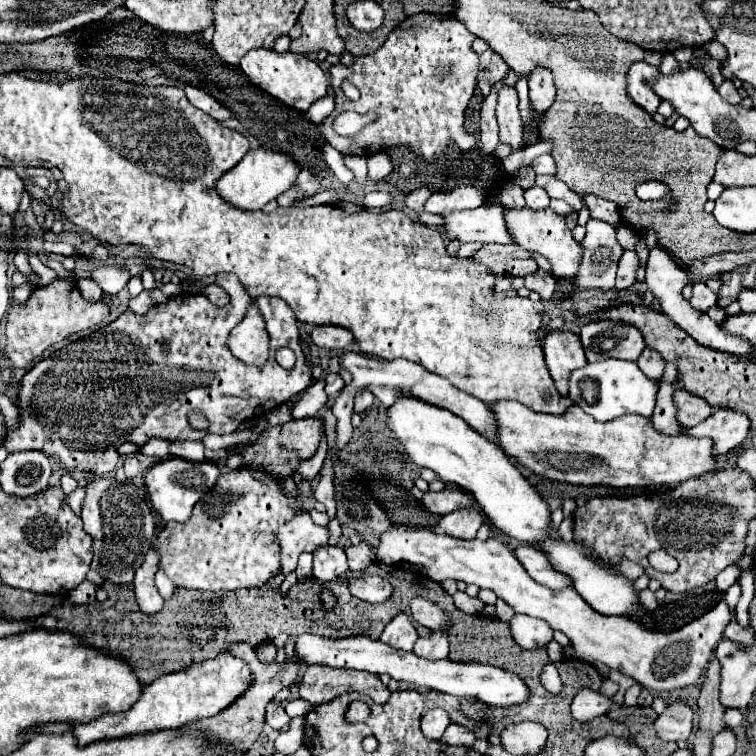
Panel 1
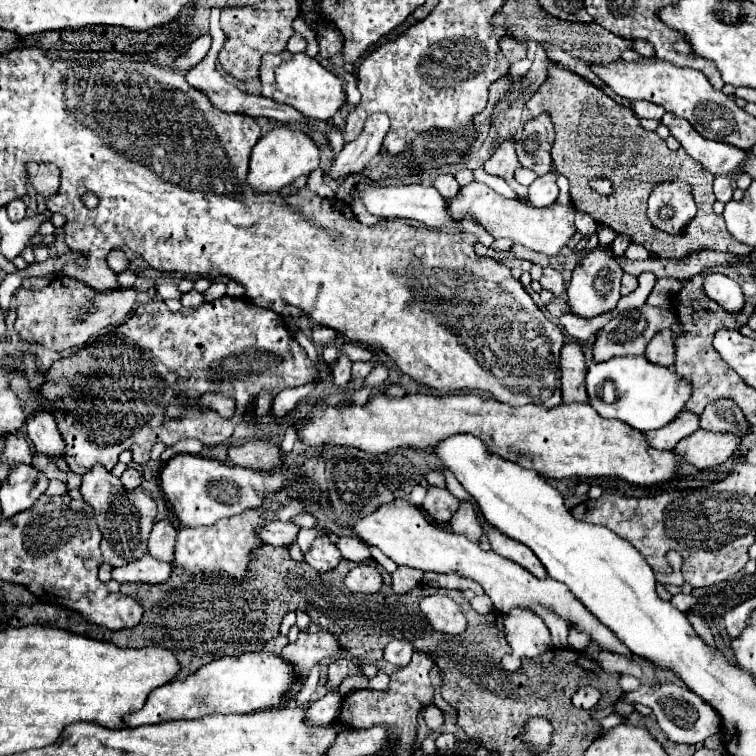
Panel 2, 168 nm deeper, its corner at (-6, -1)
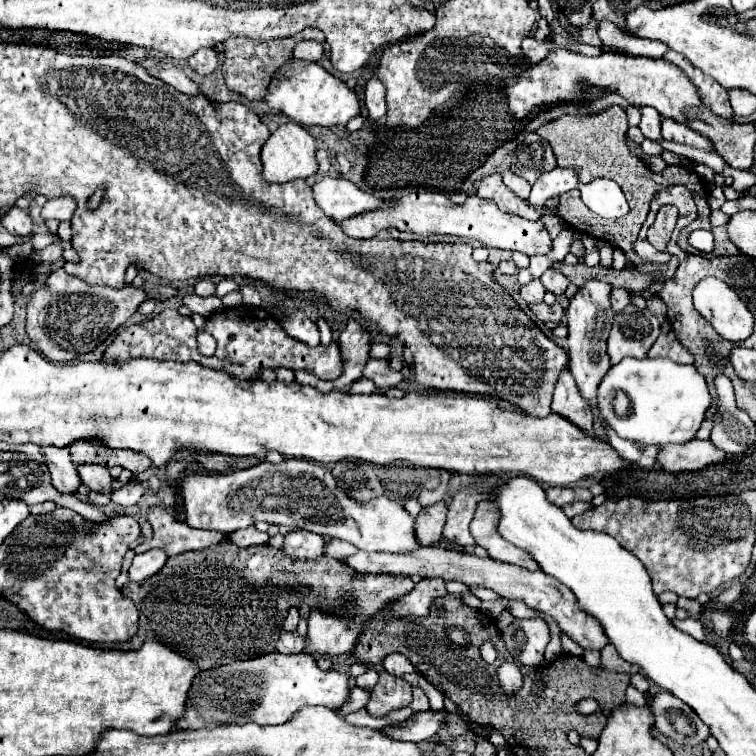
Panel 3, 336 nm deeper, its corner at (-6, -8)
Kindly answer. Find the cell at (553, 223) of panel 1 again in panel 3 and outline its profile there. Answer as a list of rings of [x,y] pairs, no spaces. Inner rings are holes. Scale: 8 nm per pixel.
[[[436,191],[408,193],[386,201],[382,207],[374,211],[348,217],[338,225],[348,237],[354,237],[354,239],[372,239],[374,235],[378,235],[378,231],[394,227],[398,231],[416,233],[422,239],[430,235],[456,235],[466,241],[480,243],[484,247],[520,251],[526,255],[544,255],[552,247],[552,239],[540,221],[528,221],[522,217],[504,213],[496,207],[496,203],[482,201],[478,195],[470,195],[464,205],[454,205],[446,195]]]

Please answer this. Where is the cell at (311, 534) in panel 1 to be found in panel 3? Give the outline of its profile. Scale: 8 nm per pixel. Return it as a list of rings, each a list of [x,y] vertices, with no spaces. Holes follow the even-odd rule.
[[[254,527],[248,529],[238,529],[234,533],[228,535],[228,539],[232,543],[236,543],[238,547],[252,547],[252,545],[266,545],[268,543],[268,533],[260,533]]]

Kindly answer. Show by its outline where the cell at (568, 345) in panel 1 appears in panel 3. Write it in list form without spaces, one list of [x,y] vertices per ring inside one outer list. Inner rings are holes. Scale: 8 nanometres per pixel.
[[[568,369],[562,373],[562,377],[556,383],[554,399],[552,399],[552,413],[562,415],[570,423],[574,423],[576,427],[580,427],[582,431],[592,435],[594,415],[592,415],[592,411],[588,411],[588,405],[584,403]]]

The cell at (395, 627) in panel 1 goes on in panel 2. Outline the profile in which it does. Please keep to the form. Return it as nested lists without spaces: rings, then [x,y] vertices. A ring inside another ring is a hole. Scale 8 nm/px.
[[[400,638],[400,640],[392,640],[386,646],[384,660],[390,662],[390,664],[394,664],[394,666],[398,666],[398,668],[402,668],[402,666],[408,664],[408,660],[412,658],[412,654],[414,654],[414,644],[410,640],[402,640]]]

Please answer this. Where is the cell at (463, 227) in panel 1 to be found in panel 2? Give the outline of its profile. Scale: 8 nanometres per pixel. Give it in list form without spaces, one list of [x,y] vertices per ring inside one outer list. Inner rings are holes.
[[[410,184],[410,186],[362,186],[360,196],[362,196],[366,210],[374,216],[380,216],[380,218],[410,218],[410,220],[422,222],[428,228],[450,228],[450,230],[456,230],[460,234],[474,234],[478,238],[478,242],[482,242],[486,247],[489,247],[494,240],[494,236],[486,228],[482,228],[482,224],[476,222],[474,218],[464,216],[460,220],[454,220],[450,210],[448,210],[448,200],[442,198],[440,192],[432,186],[418,186],[418,184]]]

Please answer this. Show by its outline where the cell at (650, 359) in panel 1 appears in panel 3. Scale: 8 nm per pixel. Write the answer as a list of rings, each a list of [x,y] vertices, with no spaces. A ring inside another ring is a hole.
[[[670,323],[662,325],[662,333],[650,347],[648,357],[668,357],[676,363],[694,363],[694,355],[676,339]]]

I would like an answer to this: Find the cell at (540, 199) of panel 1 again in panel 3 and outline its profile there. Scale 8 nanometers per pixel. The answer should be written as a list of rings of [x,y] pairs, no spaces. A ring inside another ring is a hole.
[[[554,167],[548,173],[542,173],[540,179],[532,185],[532,193],[528,197],[528,203],[534,207],[544,207],[546,199],[556,197],[560,193],[580,189],[580,179],[576,169],[572,167]]]

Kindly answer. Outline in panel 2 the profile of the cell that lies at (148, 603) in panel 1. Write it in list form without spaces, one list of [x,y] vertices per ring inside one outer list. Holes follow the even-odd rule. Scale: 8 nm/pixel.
[[[160,520],[154,524],[148,538],[148,554],[162,562],[172,562],[174,544],[176,544],[176,528],[168,520]]]

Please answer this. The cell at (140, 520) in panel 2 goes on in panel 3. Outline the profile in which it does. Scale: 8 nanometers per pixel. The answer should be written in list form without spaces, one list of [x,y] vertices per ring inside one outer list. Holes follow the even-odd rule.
[[[84,463],[84,465],[78,465],[78,473],[80,473],[82,483],[86,483],[92,491],[98,491],[98,493],[110,491],[112,475],[108,467],[96,465],[96,463]]]

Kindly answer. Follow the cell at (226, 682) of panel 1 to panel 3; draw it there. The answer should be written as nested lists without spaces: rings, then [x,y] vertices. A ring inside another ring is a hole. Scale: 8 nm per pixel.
[[[278,651],[248,659],[248,661],[232,661],[228,665],[220,665],[216,669],[202,671],[190,689],[190,697],[186,703],[186,713],[178,723],[178,729],[200,729],[200,727],[220,727],[220,725],[244,725],[244,723],[258,723],[258,725],[278,725],[292,719],[302,707],[306,705],[324,705],[332,711],[340,709],[344,701],[350,697],[350,683],[348,675],[338,671],[322,671],[316,665],[314,655],[298,653],[298,655],[282,655]]]

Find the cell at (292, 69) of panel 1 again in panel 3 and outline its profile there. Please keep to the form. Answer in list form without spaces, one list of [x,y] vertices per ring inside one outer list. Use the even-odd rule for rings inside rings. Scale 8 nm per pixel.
[[[298,59],[288,63],[288,67],[284,67],[280,75],[272,79],[266,103],[300,125],[322,125],[322,127],[346,125],[352,117],[360,113],[360,103],[356,93],[348,89],[348,85],[342,79],[328,73],[317,62]]]

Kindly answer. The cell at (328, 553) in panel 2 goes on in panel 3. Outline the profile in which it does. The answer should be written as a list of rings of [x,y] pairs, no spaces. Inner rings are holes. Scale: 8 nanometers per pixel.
[[[290,531],[284,537],[284,545],[282,551],[300,559],[300,561],[308,561],[308,559],[316,559],[324,553],[324,539],[316,533],[310,531]]]

